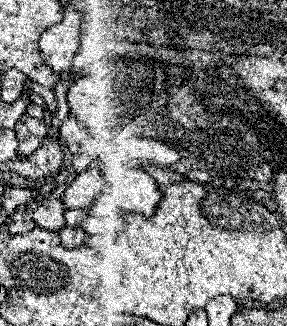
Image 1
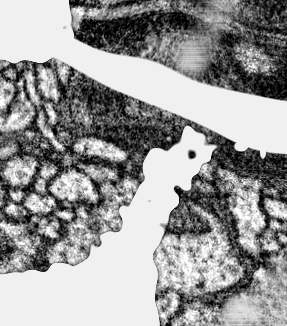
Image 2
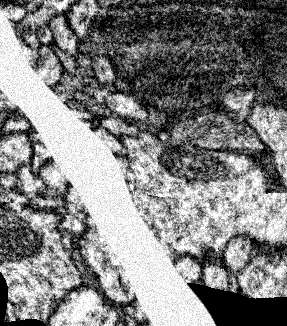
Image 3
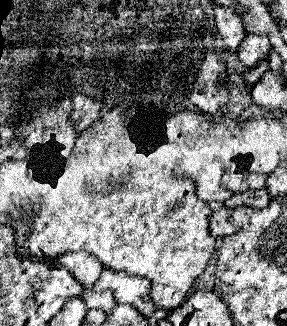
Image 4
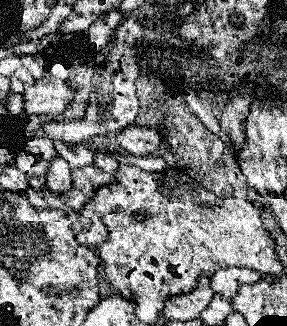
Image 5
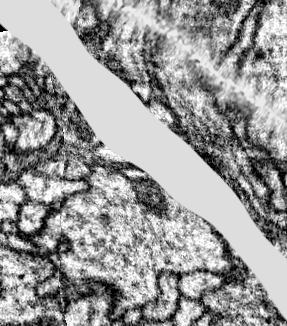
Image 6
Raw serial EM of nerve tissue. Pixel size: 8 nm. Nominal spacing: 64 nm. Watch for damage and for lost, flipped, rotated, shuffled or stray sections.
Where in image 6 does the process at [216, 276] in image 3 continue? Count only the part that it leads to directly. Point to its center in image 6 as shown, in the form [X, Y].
[190, 311]

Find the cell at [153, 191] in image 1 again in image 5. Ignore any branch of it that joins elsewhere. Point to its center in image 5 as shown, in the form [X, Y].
[85, 180]

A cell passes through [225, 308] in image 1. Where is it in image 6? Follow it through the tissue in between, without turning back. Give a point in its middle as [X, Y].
[192, 286]

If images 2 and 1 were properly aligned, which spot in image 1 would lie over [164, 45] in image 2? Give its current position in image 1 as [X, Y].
[200, 89]

